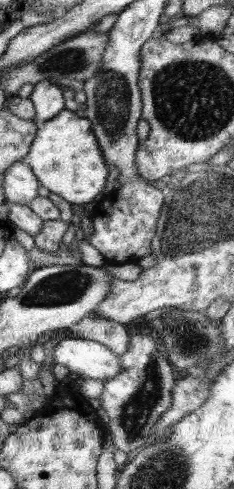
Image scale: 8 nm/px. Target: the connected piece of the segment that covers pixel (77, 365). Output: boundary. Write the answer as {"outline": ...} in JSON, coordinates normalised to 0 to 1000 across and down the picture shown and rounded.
{"outline":[[[269,681],[256,699],[226,714],[231,744],[274,746],[312,763],[440,781],[517,755],[496,722],[415,697],[312,691]]]}

